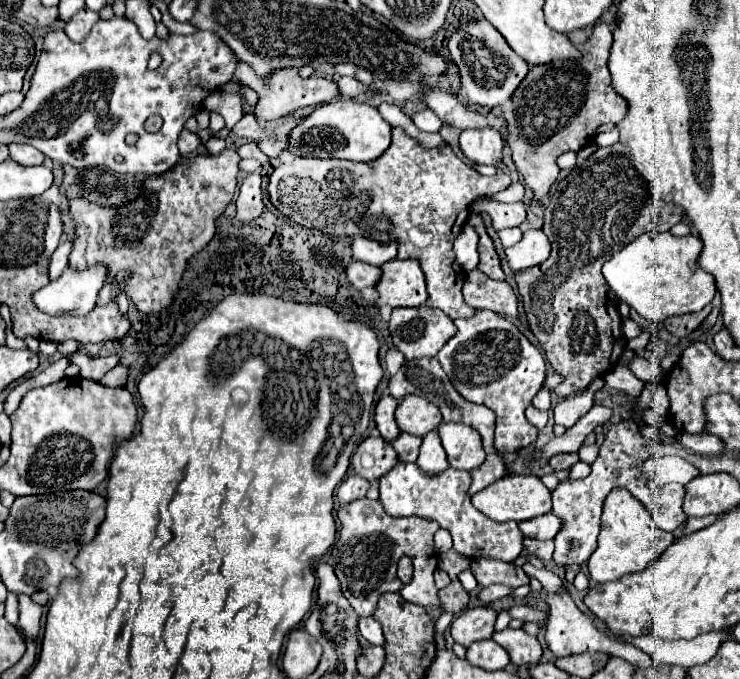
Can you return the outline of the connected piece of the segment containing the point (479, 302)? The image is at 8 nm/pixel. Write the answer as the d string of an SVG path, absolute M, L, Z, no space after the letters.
M472 270L466 274L462 294L464 302L472 308L488 308L498 314L518 316L518 298L512 286L508 282L492 280L480 270Z

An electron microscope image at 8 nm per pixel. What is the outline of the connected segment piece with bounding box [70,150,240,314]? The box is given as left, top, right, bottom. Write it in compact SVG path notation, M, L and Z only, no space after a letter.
M224 150L218 156L198 154L196 158L190 158L190 162L180 162L176 170L170 170L160 178L146 180L142 196L122 208L104 208L84 198L70 200L70 214L76 224L76 240L70 254L70 266L78 266L80 270L84 266L92 266L92 262L104 262L108 266L108 278L112 278L118 272L118 268L124 268L132 274L124 292L140 312L154 314L170 306L174 294L180 288L186 260L212 240L216 232L214 220L224 212L224 208L230 204L236 192L238 162L240 156L236 150Z

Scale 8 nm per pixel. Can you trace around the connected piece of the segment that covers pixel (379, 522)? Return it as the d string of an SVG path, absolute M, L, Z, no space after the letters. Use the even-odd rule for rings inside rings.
M356 500L342 506L338 512L340 538L330 548L330 564L340 580L342 594L348 598L350 606L358 616L372 616L376 602L384 592L402 592L408 602L422 606L434 620L440 618L442 606L438 598L438 588L434 584L434 570L438 568L438 558L434 550L434 532L438 530L436 520L426 520L420 516L394 518L388 516L380 500ZM408 554L414 564L414 578L410 584L402 586L396 578L396 562L400 556Z

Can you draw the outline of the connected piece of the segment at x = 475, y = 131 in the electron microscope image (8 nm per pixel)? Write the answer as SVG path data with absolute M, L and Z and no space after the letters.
M468 128L460 134L460 148L474 164L500 164L504 138L494 128Z

